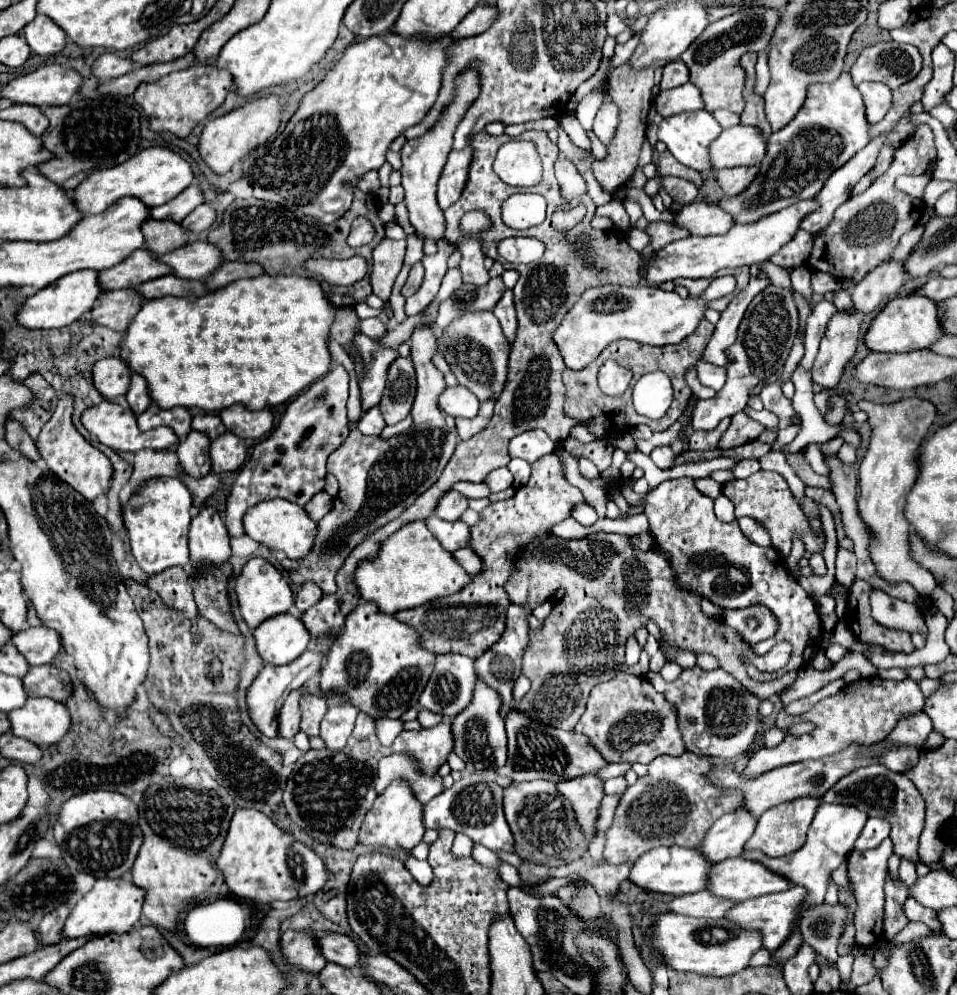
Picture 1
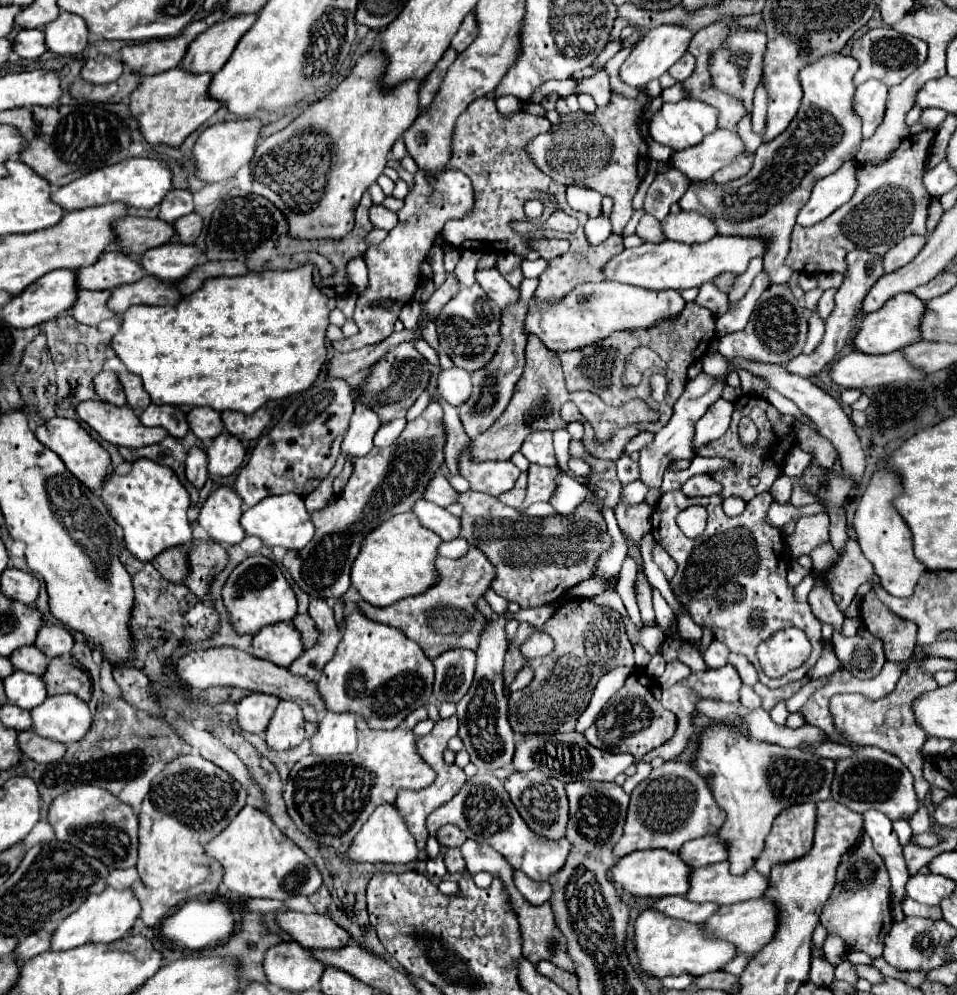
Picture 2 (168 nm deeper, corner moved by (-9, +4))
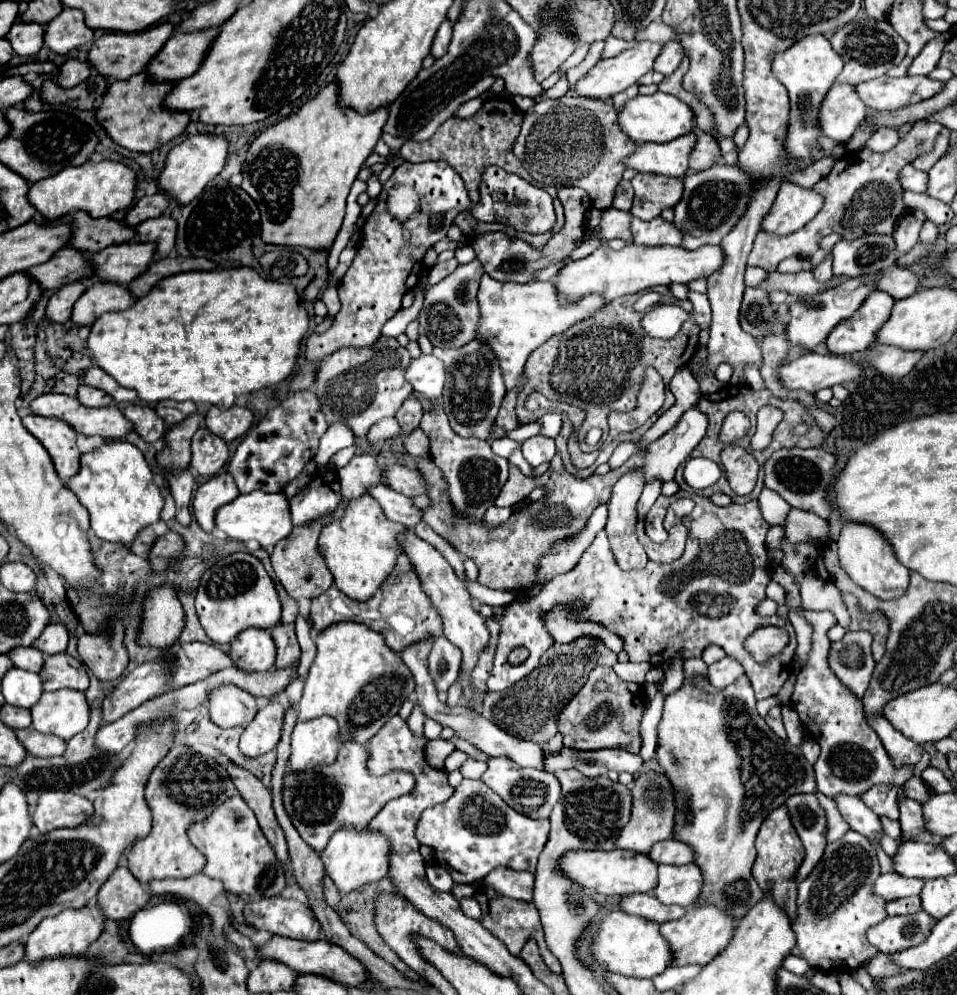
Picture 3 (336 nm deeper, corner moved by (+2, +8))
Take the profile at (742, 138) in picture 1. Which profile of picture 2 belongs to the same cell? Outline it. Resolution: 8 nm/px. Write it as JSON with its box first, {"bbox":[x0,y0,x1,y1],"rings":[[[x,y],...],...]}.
{"bbox":[668,129,744,181],"rings":[[[718,129],[712,135],[706,135],[696,147],[672,151],[668,165],[684,173],[690,181],[708,181],[740,153],[744,153],[744,143],[738,133]]]}

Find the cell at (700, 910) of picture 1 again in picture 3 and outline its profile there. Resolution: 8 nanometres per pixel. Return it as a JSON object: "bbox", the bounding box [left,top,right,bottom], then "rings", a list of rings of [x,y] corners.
{"bbox":[621,893,685,923],"rings":[[[637,893],[637,895],[629,895],[621,899],[621,911],[625,909],[625,913],[629,915],[637,915],[637,917],[645,917],[645,919],[653,919],[657,923],[665,923],[665,921],[673,921],[673,919],[681,919],[685,915],[685,907],[677,907],[677,905],[663,905],[659,899],[655,899],[655,895],[651,893]]]}

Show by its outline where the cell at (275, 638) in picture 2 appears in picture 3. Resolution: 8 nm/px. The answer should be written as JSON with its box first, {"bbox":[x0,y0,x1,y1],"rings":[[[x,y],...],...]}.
{"bbox":[231,629,277,671],"rings":[[[245,629],[231,643],[233,659],[237,659],[237,667],[243,671],[267,671],[275,665],[277,647],[271,637],[271,631],[261,629]]]}

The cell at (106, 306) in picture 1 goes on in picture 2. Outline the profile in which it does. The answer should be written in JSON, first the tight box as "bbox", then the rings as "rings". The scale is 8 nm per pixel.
{"bbox":[70,291,122,325],"rings":[[[80,291],[76,297],[76,303],[72,305],[70,313],[76,321],[84,323],[84,325],[98,325],[104,319],[116,319],[118,323],[122,321],[120,315],[112,313],[106,307],[106,301],[110,297],[110,291]]]}

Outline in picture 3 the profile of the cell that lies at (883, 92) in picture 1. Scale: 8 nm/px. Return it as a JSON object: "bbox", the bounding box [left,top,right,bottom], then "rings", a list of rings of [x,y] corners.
{"bbox":[821,83,867,143],"rings":[[[835,83],[821,105],[821,129],[837,143],[845,143],[857,131],[867,115],[867,107],[855,91],[855,85]]]}

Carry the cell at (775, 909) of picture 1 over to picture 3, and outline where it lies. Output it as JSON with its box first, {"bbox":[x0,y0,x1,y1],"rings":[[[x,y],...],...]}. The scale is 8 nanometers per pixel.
{"bbox":[661,905,737,965],"rings":[[[705,905],[705,907],[691,907],[681,919],[663,923],[661,935],[673,945],[673,951],[679,953],[675,965],[689,965],[689,963],[707,965],[731,943],[735,935],[735,927],[737,927],[737,921],[733,919],[731,913],[713,905]]]}

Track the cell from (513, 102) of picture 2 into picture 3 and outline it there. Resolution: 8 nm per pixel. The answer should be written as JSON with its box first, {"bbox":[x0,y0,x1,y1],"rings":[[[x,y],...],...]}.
{"bbox":[456,97,483,118],"rings":[[[480,97],[469,100],[468,102],[461,105],[458,109],[456,116],[467,118],[475,114],[483,106],[483,100]]]}

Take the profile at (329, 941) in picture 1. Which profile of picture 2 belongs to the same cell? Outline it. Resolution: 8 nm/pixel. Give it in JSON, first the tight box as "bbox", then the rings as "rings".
{"bbox":[276,911,350,949],"rings":[[[278,911],[276,925],[306,949],[340,949],[350,943],[350,933],[320,913]]]}

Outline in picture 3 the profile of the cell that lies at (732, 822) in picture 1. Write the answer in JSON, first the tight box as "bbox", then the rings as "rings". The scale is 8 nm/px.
{"bbox":[649,839,695,865],"rings":[[[669,839],[669,841],[661,841],[653,845],[653,851],[649,851],[651,859],[655,859],[657,863],[669,863],[669,865],[679,865],[679,863],[693,863],[695,853],[687,843]]]}

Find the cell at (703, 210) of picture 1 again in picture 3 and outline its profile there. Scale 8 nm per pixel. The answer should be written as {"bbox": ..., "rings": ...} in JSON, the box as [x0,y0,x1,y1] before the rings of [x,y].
{"bbox":[633,217,683,245],"rings":[[[655,217],[651,221],[633,219],[633,243],[641,245],[681,245],[683,233],[675,223]]]}

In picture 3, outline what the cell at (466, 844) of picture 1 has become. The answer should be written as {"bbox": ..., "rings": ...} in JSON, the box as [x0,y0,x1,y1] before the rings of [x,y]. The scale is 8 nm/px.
{"bbox":[475,887,561,973],"rings":[[[487,887],[487,889],[481,889],[481,895],[475,895],[475,899],[479,903],[483,903],[485,899],[485,905],[483,907],[483,915],[481,915],[481,925],[493,933],[499,941],[503,941],[507,945],[507,949],[513,953],[513,955],[519,955],[523,945],[529,941],[529,939],[535,939],[537,945],[539,945],[539,951],[541,951],[541,957],[545,961],[545,965],[555,971],[555,973],[561,973],[561,965],[559,961],[549,953],[549,949],[545,947],[545,939],[543,939],[543,929],[541,929],[541,923],[539,923],[539,915],[537,915],[537,909],[535,905],[529,905],[525,901],[517,901],[517,899],[511,899],[511,897],[505,897],[505,895],[499,895],[493,887]]]}

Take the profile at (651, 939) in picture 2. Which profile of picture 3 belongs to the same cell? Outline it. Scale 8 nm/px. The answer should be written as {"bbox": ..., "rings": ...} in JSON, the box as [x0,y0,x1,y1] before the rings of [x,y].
{"bbox":[593,911,675,979],"rings":[[[613,911],[601,921],[601,931],[593,941],[593,953],[611,973],[645,979],[661,975],[675,961],[675,951],[671,943],[665,943],[659,925],[651,919],[641,919],[625,911]]]}

